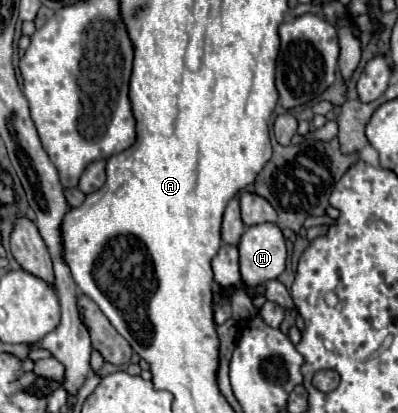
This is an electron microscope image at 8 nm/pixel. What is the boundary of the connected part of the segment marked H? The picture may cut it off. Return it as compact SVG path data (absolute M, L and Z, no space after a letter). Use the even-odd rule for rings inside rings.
M276 223L248 227L238 243L240 273L246 287L276 279L286 265L286 239Z

